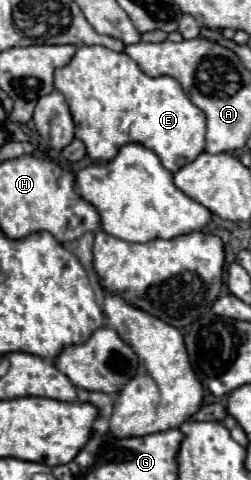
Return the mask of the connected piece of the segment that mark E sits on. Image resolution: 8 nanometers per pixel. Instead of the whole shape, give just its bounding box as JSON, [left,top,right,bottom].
[55,45,205,173]

